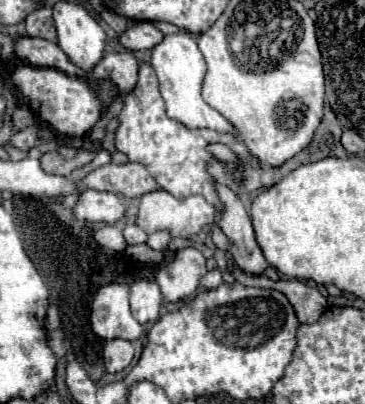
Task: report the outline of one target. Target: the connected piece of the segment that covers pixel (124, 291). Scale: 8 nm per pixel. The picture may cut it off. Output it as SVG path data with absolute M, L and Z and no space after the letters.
M107 284L97 290L91 306L91 328L103 340L123 338L133 342L141 338L143 326L129 310L129 286Z

